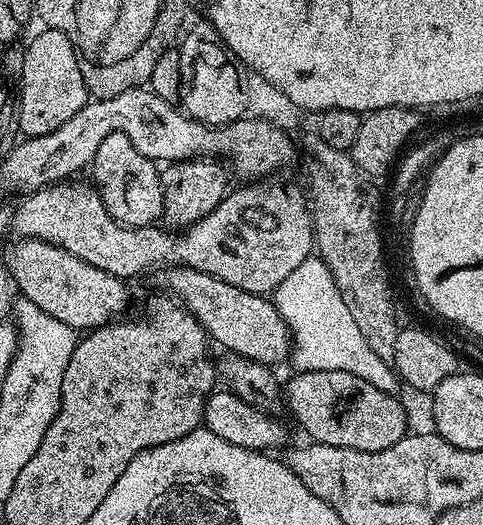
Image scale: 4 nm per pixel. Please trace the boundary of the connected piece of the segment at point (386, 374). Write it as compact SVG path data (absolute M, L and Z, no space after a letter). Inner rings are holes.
M309 258L296 266L284 282L272 293L272 303L278 308L278 313L286 319L286 325L290 328L292 337L292 361L294 368L300 372L311 372L312 370L342 370L356 374L356 378L364 378L364 382L373 384L387 384L396 376L389 363L382 361L379 355L374 354L367 343L363 343L363 335L357 328L355 319L349 314L348 307L343 299L338 299L338 289L328 266L319 258Z

